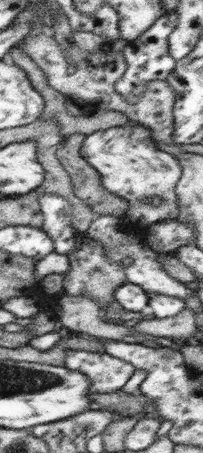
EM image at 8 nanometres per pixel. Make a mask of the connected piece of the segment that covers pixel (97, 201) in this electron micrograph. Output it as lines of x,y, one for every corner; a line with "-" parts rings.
72,133
63,137
55,157
67,172
73,193
91,207
94,214
122,216
126,202
102,186
100,175
80,155
79,148
85,135

